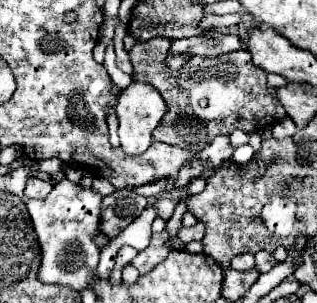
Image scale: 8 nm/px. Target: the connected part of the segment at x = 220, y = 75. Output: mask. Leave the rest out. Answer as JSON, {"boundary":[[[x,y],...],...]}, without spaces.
{"boundary":[[[151,38],[147,42],[137,42],[129,52],[135,68],[133,80],[155,86],[167,104],[167,114],[153,132],[155,140],[175,144],[191,152],[201,152],[219,134],[231,134],[237,128],[255,132],[285,116],[283,106],[275,98],[275,90],[267,84],[267,72],[259,70],[251,62],[251,54],[247,50],[237,50],[225,56],[221,54],[219,58],[195,56],[187,66],[171,70],[165,66],[169,46],[169,38]]]}

